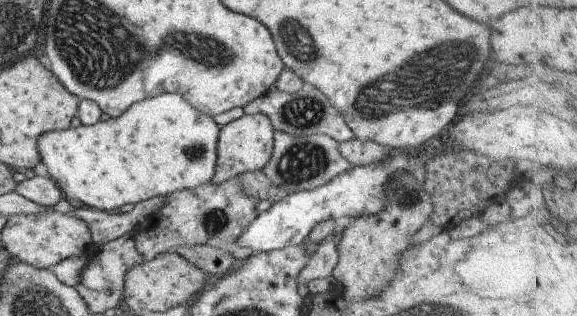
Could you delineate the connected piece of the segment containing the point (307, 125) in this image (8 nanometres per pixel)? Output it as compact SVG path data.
M304 82L296 92L282 92L279 90L267 92L262 97L243 107L245 114L263 114L272 125L274 131L292 136L310 136L311 134L325 134L337 143L346 142L354 138L353 132L343 121L342 115L335 111L330 101L315 86Z

